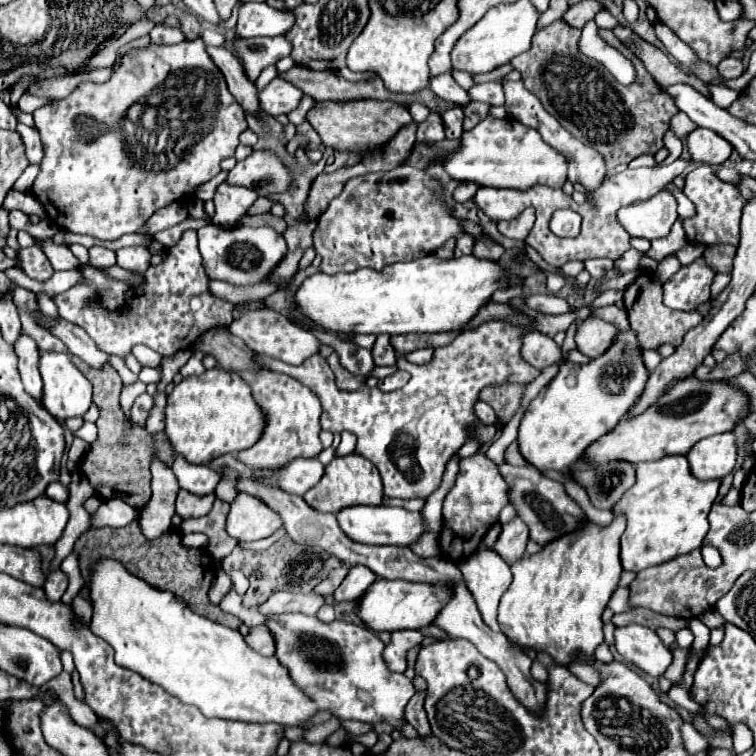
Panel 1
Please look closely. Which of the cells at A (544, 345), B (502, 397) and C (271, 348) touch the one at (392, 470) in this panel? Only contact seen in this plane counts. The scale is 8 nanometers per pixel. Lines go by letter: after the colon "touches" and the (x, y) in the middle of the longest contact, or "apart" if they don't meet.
A: touches (520, 346)
B: touches (500, 383)
C: touches (287, 362)

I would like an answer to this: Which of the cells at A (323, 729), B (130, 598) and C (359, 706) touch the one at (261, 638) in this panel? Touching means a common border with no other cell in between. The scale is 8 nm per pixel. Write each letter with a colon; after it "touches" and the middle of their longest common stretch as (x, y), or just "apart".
A: apart
B: touches (256, 650)
C: touches (273, 637)

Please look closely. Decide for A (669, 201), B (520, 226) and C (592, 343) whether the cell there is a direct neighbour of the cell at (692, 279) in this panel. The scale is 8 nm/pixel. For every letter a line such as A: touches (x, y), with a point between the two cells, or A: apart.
A: apart
B: apart
C: apart

